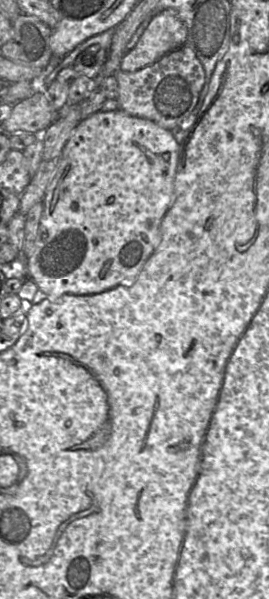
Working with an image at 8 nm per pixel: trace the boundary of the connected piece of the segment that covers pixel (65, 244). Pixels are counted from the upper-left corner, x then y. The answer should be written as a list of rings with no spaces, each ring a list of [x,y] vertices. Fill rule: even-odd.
[[[122,110],[99,111],[82,119],[67,141],[55,174],[49,183],[43,200],[43,214],[40,219],[32,254],[27,258],[27,275],[39,288],[40,296],[95,295],[112,290],[133,281],[151,257],[161,240],[161,225],[174,198],[175,176],[180,158],[180,143],[171,131],[146,118],[135,117]]]

